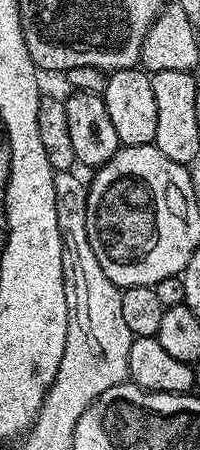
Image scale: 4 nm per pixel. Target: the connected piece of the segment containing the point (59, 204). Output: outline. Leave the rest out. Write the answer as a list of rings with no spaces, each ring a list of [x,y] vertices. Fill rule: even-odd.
[[[59,170],[54,175],[54,195],[56,196],[56,220],[58,227],[62,233],[62,248],[64,251],[64,273],[66,276],[66,307],[70,309],[68,312],[68,328],[66,329],[66,347],[64,348],[64,356],[60,360],[60,368],[56,372],[54,381],[58,386],[52,384],[50,391],[46,395],[50,397],[50,402],[74,402],[74,406],[78,406],[78,410],[74,410],[74,414],[70,414],[70,410],[54,410],[54,406],[50,406],[50,410],[46,410],[46,414],[50,414],[50,418],[54,418],[54,414],[62,414],[62,419],[70,418],[74,420],[74,415],[80,416],[86,411],[93,402],[104,392],[108,392],[108,388],[119,386],[121,382],[127,381],[130,369],[128,368],[128,352],[132,348],[135,336],[132,332],[128,332],[128,324],[124,324],[124,316],[120,316],[120,300],[122,299],[122,290],[112,284],[112,280],[108,280],[108,276],[104,276],[104,268],[100,268],[96,264],[94,257],[90,255],[90,245],[86,240],[86,187],[85,181],[81,182],[77,178],[74,170]]]

